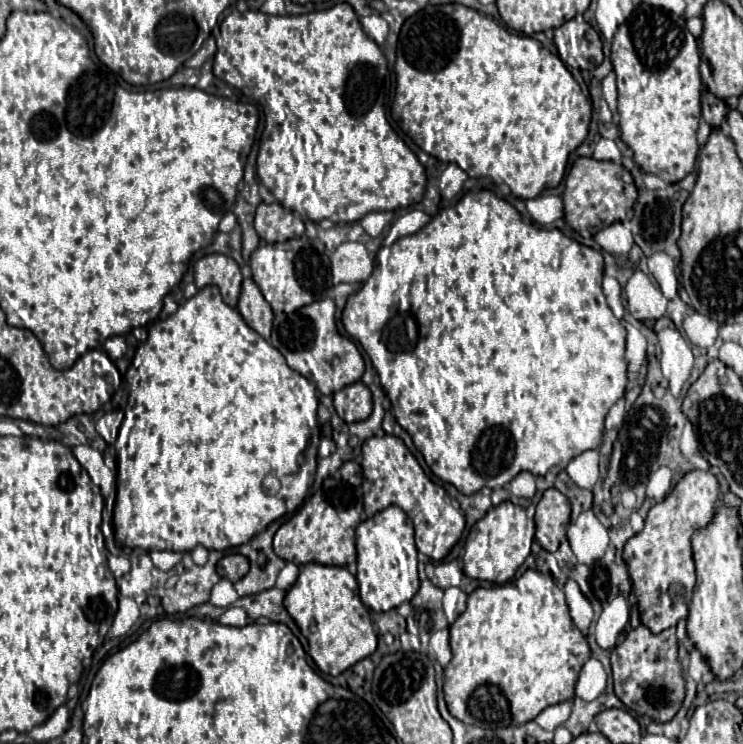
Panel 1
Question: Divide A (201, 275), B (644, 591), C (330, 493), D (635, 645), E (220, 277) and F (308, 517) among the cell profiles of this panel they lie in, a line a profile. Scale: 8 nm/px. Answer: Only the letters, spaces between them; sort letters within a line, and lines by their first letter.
A E
B
C F
D

